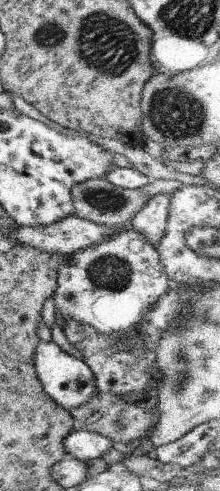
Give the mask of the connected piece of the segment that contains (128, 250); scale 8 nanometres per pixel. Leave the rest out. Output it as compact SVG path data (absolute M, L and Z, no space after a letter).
M131 225L117 229L119 234L108 238L103 237L100 242L91 244L85 249L80 249L69 254L57 270L56 288L52 295L57 317L64 321L71 318L93 326L96 332L106 335L108 340L118 350L146 351L146 337L140 335L140 321L145 317L146 311L155 307L157 298L171 287L168 277L163 273L159 263L155 246Z

